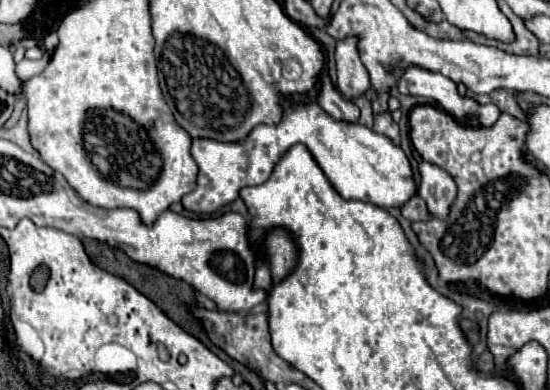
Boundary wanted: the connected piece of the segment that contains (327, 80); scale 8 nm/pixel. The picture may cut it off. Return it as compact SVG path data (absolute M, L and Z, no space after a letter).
M323 71L319 83L321 83L321 87L319 87L319 99L317 101L329 115L343 119L343 121L357 121L359 119L359 109L355 107L353 101L347 101L341 97L341 93L331 83L331 77L327 71Z

